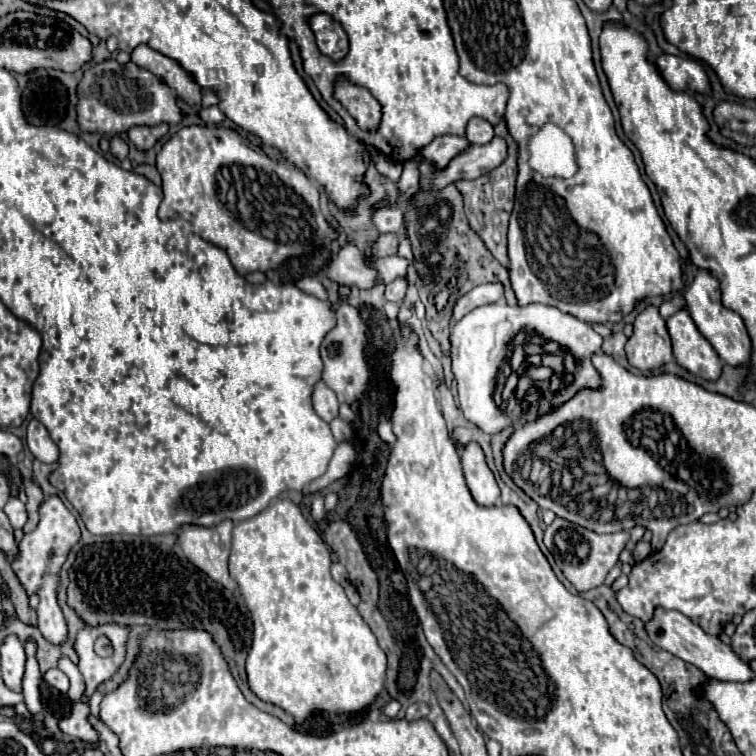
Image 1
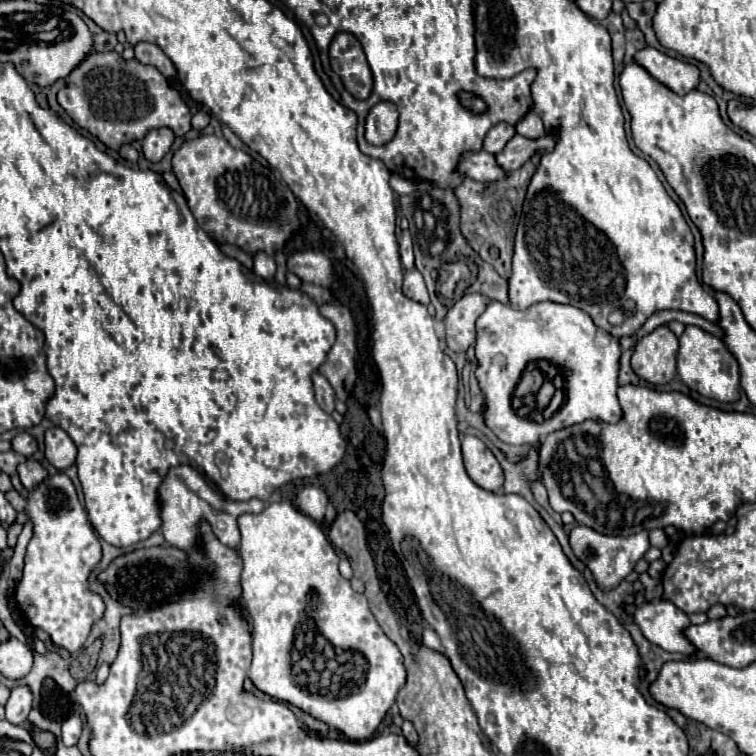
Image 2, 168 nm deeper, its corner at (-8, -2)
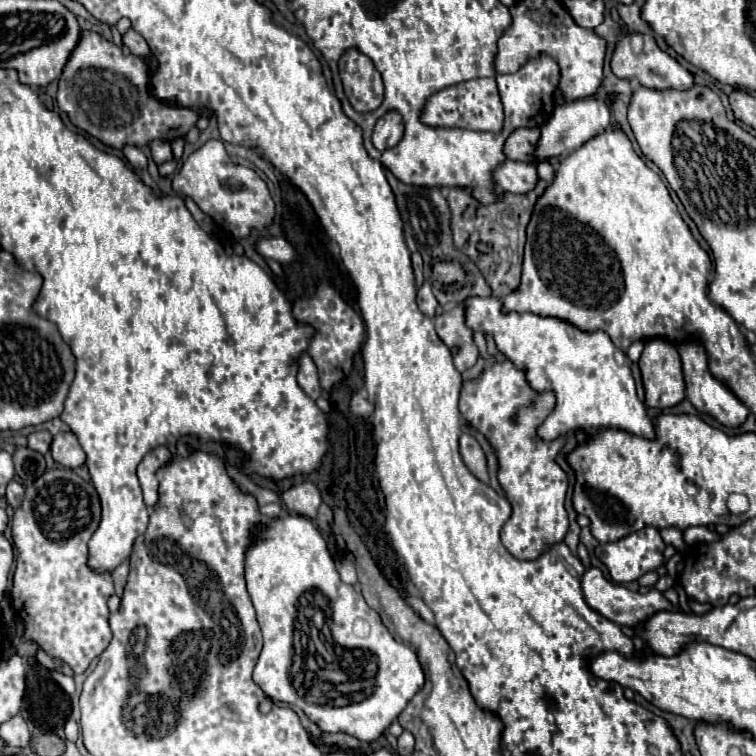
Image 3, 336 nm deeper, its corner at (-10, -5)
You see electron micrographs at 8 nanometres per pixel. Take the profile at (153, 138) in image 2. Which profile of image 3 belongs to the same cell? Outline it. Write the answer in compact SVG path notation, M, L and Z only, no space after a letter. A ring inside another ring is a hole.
M153 141L151 143L151 157L157 165L171 161L173 159L173 151L171 151L171 143L169 141Z

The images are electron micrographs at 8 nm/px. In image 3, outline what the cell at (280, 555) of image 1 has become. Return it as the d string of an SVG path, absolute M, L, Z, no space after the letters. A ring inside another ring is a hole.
M283 515L267 523L267 527L257 533L257 541L247 549L245 579L265 641L253 671L253 681L271 699L299 707L321 731L347 733L371 743L383 735L411 697L425 685L425 673L417 655L391 637L363 595L357 595L351 585L341 583L327 543L309 519ZM359 649L375 657L355 657Z

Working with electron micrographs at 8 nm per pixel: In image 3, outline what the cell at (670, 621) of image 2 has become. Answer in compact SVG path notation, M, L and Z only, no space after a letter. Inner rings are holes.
M589 567L583 577L581 577L581 589L583 589L583 597L587 601L587 605L601 613L603 617L607 617L609 621L617 623L617 625L627 625L627 627L639 627L649 615L653 615L655 611L667 609L673 611L673 605L663 597L663 593L659 593L657 589L649 589L647 593L633 593L627 587L607 581L601 573L599 567Z

